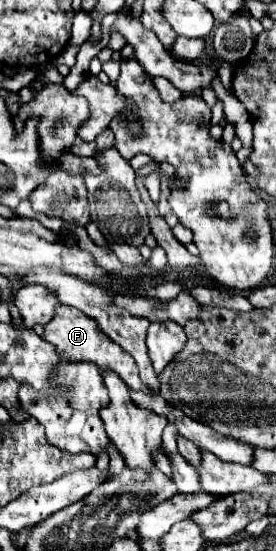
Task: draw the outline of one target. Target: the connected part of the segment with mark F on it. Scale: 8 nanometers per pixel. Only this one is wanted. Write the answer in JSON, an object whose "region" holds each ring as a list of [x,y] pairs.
{"region":[[[60,305],[54,313],[54,321],[50,321],[46,327],[44,327],[44,335],[42,335],[46,341],[50,341],[52,345],[56,345],[58,353],[62,353],[62,357],[66,359],[72,359],[72,361],[90,361],[94,365],[98,365],[101,370],[112,369],[116,371],[122,381],[126,381],[126,385],[134,391],[141,391],[144,393],[153,393],[148,386],[142,383],[136,361],[120,347],[116,345],[114,341],[110,341],[110,337],[106,337],[100,329],[98,329],[98,323],[94,319],[90,319],[88,315],[84,313],[78,313],[78,309],[74,307],[66,307],[66,305]]]}

